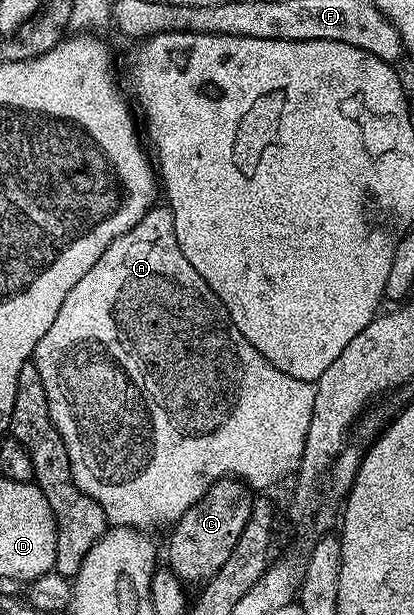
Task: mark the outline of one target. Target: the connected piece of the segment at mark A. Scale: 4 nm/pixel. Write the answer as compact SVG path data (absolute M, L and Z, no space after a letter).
M156 205L147 211L145 217L141 217L141 221L137 221L129 233L117 237L117 241L113 241L113 245L109 245L109 249L105 249L97 261L93 261L93 269L89 269L89 273L85 273L85 277L81 277L81 281L69 289L69 297L61 301L61 309L57 309L53 325L49 325L45 337L37 341L33 362L37 365L37 373L41 373L45 397L49 397L49 417L53 417L53 425L57 425L57 433L61 433L65 441L65 449L69 449L73 481L101 505L108 524L136 529L151 529L147 527L155 527L158 523L171 525L219 479L234 477L246 483L248 488L263 493L266 487L273 486L290 471L292 474L299 470L313 417L315 383L278 371L262 353L249 345L249 341L245 341L217 293L209 289L201 273L197 273L197 269L189 265L185 253L181 253L173 217L166 206Z

